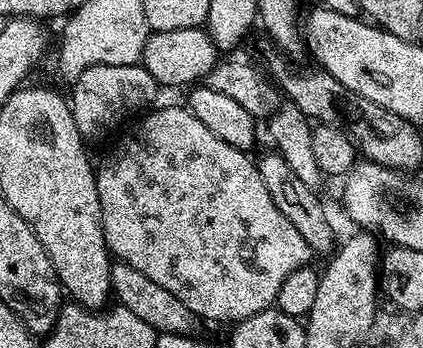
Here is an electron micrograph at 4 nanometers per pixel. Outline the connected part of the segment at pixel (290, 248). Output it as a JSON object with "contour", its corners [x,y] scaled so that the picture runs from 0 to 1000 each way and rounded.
{"contour":[[[442,305],[376,307],[333,328],[319,345],[324,353],[277,405],[274,425],[225,483],[246,690],[258,724],[281,753],[317,761],[326,784],[345,784],[355,807],[366,807],[369,816],[383,819],[383,830],[411,842],[411,853],[421,853],[421,865],[430,865],[430,876],[440,876],[440,888],[449,888],[454,905],[475,920],[504,917],[511,928],[539,928],[537,934],[570,928],[582,911],[600,911],[600,899],[636,891],[650,874],[657,836],[676,796],[709,767],[730,764],[740,753],[735,744],[742,744],[742,724],[733,716],[733,704],[723,704],[714,670],[704,670],[704,658],[695,658],[686,635],[676,635],[667,601],[648,589],[648,575],[638,566],[626,526],[619,523],[612,477],[598,460],[593,468],[579,437],[525,405],[515,382],[496,382],[496,371],[487,371],[487,359],[478,359],[478,348],[468,348],[468,336],[459,336],[459,325],[447,319]]]}

